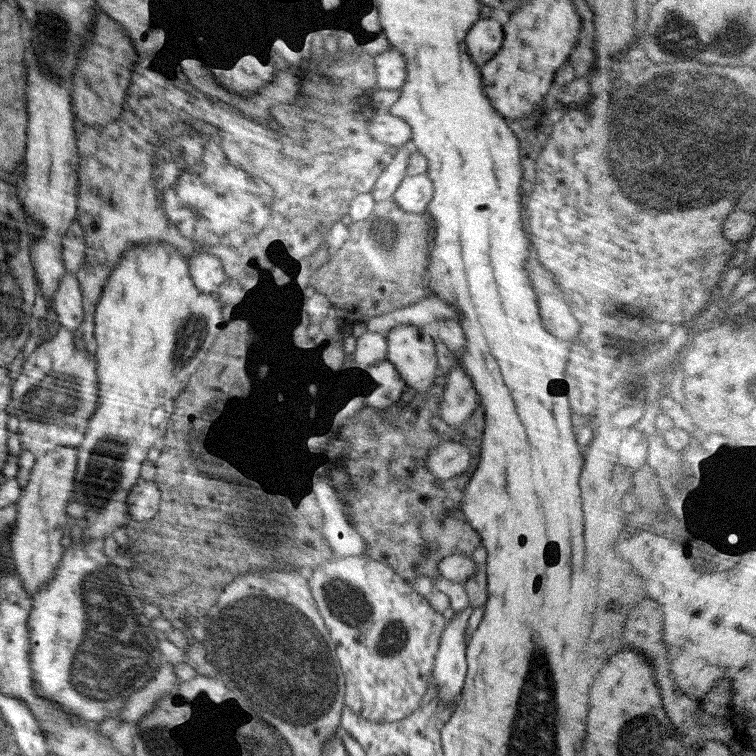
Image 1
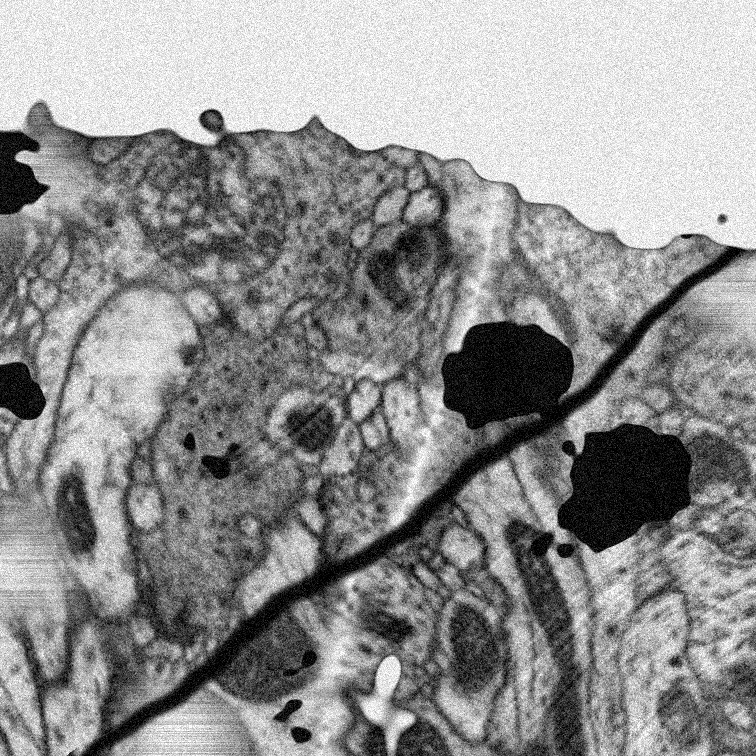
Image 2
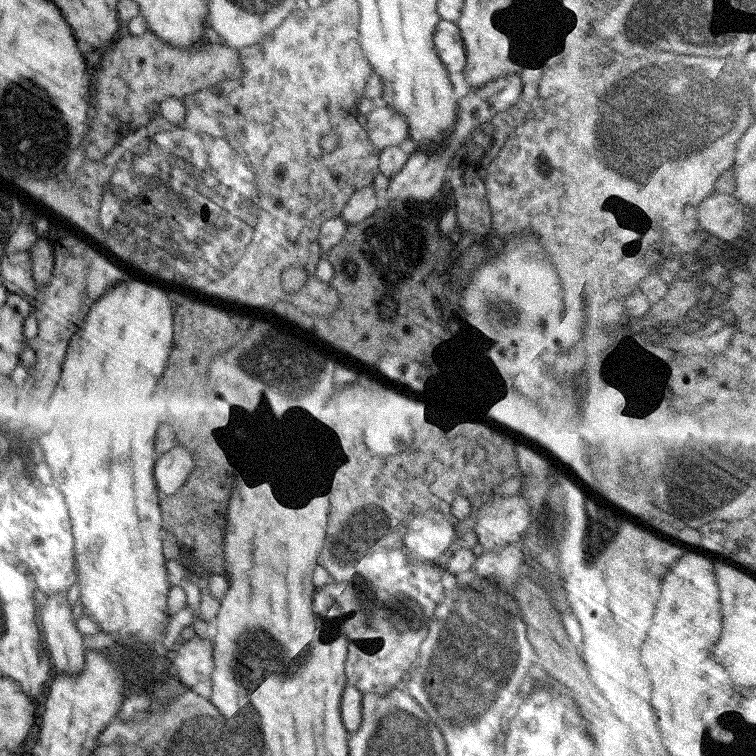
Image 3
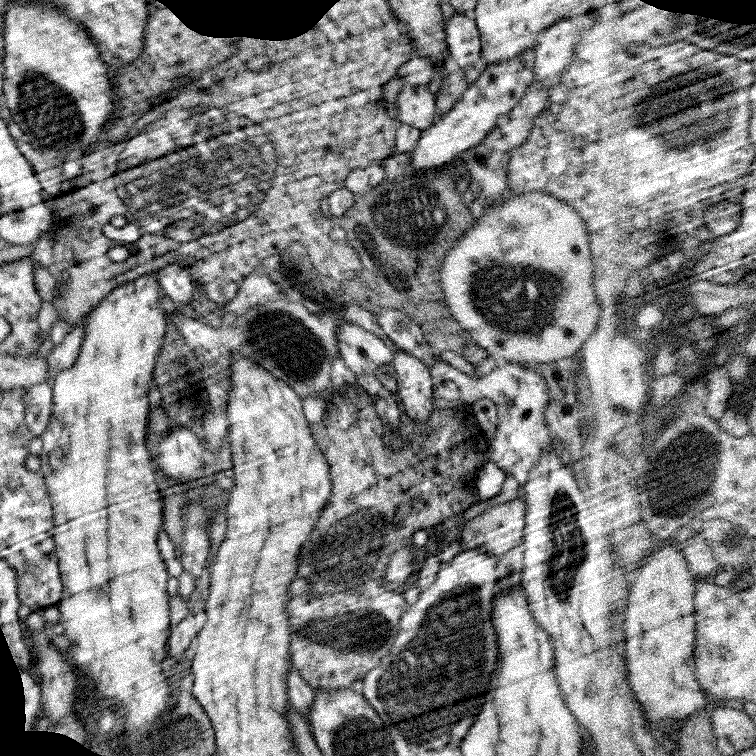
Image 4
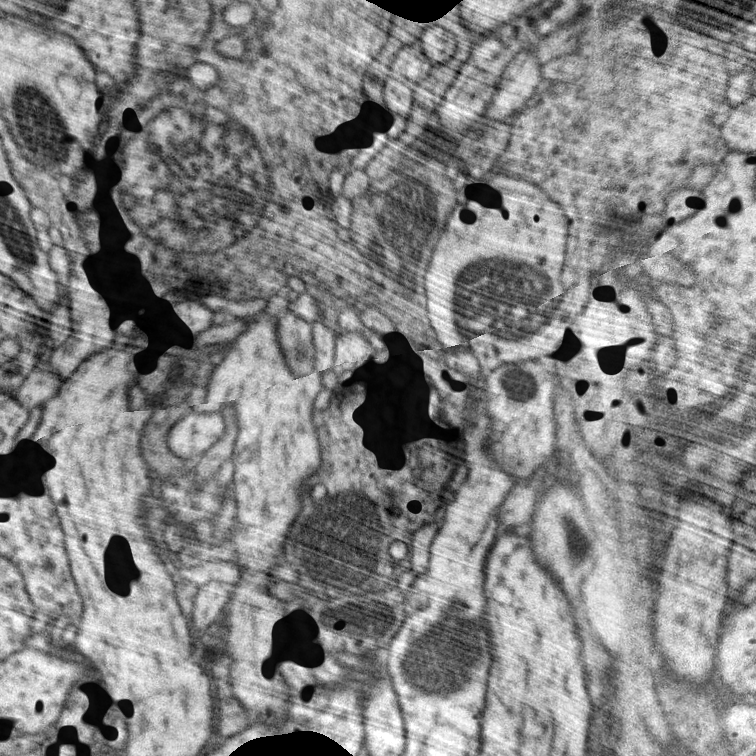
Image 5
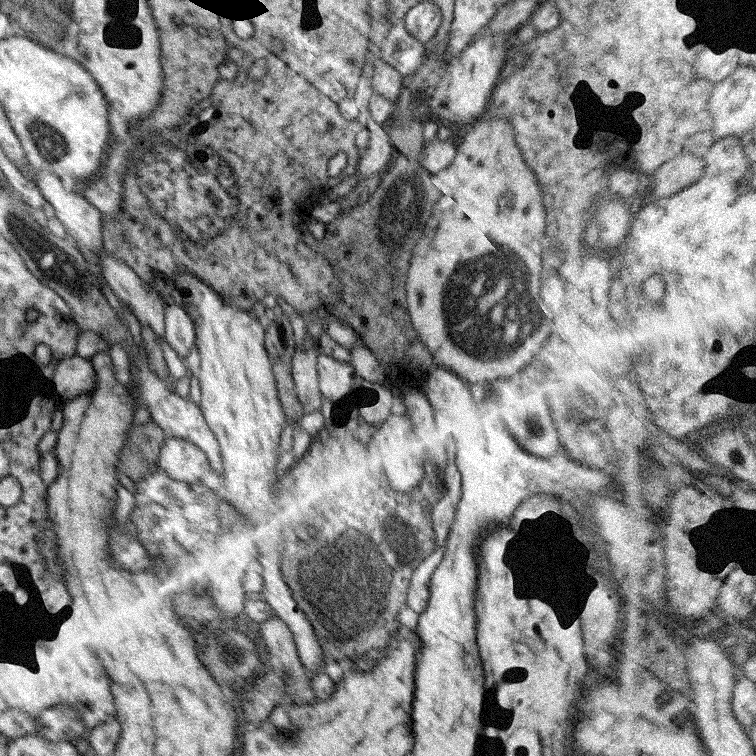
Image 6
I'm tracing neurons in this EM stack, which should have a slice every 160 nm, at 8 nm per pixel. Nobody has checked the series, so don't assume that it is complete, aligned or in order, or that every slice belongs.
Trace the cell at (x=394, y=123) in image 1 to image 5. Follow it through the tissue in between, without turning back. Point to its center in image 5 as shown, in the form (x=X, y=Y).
(x=398, y=95)

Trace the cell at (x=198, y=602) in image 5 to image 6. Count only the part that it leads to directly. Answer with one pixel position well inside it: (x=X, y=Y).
(x=228, y=596)

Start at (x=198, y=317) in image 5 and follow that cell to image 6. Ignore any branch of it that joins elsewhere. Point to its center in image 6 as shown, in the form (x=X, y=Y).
(x=179, y=330)

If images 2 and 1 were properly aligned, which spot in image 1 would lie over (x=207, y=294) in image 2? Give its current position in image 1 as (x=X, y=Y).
(x=205, y=274)

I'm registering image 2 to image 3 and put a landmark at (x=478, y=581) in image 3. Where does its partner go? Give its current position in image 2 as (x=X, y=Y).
(x=456, y=589)

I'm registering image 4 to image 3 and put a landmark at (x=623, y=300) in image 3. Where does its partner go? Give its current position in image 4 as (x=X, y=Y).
(x=639, y=299)

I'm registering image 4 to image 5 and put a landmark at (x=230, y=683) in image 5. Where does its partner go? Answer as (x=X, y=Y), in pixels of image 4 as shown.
(x=199, y=693)

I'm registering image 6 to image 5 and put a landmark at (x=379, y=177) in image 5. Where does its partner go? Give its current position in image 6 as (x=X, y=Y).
(x=374, y=189)

